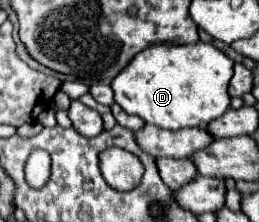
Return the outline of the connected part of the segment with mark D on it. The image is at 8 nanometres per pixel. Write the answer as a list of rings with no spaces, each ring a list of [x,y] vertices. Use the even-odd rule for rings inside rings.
[[[195,42],[189,46],[149,46],[139,52],[111,82],[115,102],[127,112],[143,118],[145,124],[165,126],[207,126],[229,110],[227,86],[233,76],[233,60],[213,44]]]

